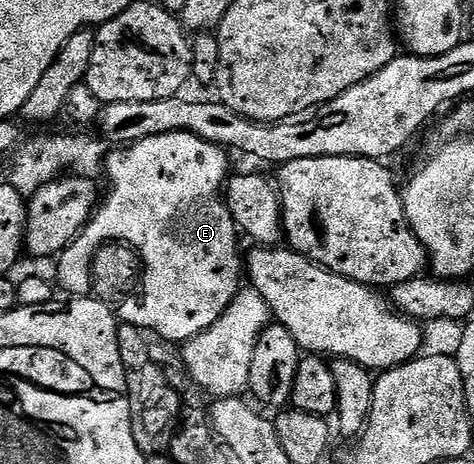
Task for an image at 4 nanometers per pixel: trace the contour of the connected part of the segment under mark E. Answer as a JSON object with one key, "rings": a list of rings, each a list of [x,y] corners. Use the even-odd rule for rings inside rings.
{"rings":[[[163,133],[162,135],[154,135],[150,139],[142,139],[141,141],[136,141],[132,145],[127,147],[116,147],[109,152],[106,162],[106,177],[112,180],[113,189],[109,191],[108,198],[101,200],[99,202],[98,208],[95,213],[92,215],[92,220],[88,222],[87,225],[84,226],[84,229],[76,238],[74,238],[69,245],[64,249],[63,253],[59,254],[58,260],[55,262],[56,265],[56,277],[55,280],[58,282],[60,280],[60,285],[62,288],[68,292],[68,295],[72,297],[84,297],[84,289],[88,289],[88,257],[92,257],[92,249],[96,249],[96,245],[100,245],[100,241],[104,241],[104,237],[128,237],[128,241],[136,241],[136,245],[140,245],[140,249],[144,249],[144,257],[148,257],[148,272],[149,276],[146,282],[145,287],[143,288],[142,299],[140,301],[136,301],[134,303],[130,303],[129,305],[124,305],[122,312],[125,313],[127,324],[133,325],[134,327],[138,327],[142,331],[149,331],[148,329],[153,329],[156,333],[161,333],[159,335],[165,342],[168,343],[183,343],[189,341],[191,337],[198,336],[202,331],[206,331],[209,329],[215,321],[217,321],[221,315],[226,311],[226,307],[230,307],[230,303],[235,299],[236,294],[240,292],[242,288],[242,282],[240,282],[240,277],[242,281],[242,253],[240,257],[240,249],[236,246],[236,237],[238,238],[238,230],[236,224],[234,223],[234,219],[230,215],[230,211],[228,210],[228,204],[224,202],[224,187],[230,176],[230,170],[228,170],[228,157],[229,154],[225,152],[221,146],[215,145],[214,143],[210,143],[206,139],[202,139],[198,135],[194,135],[193,133]]]}

